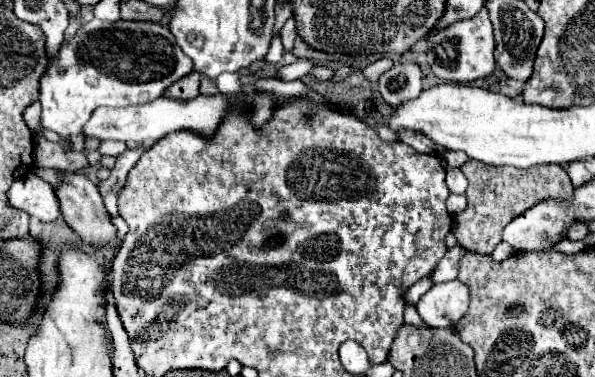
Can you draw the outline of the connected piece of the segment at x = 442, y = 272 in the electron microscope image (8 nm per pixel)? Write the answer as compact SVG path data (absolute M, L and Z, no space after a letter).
M456 244L454 248L450 248L446 252L446 256L438 262L436 270L434 270L434 284L438 282L446 282L446 280L454 280L458 276L458 262L460 258L466 254L466 248L462 248L460 244Z

